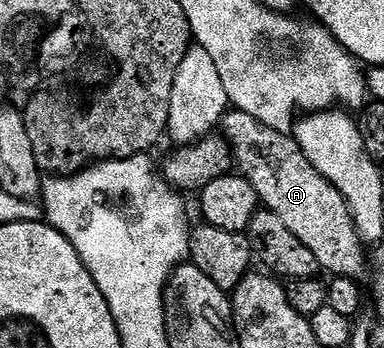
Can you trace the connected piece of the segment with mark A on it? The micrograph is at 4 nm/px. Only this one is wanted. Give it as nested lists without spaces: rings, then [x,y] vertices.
[[[238,111],[228,112],[221,125],[227,128],[225,140],[231,146],[234,164],[253,187],[262,208],[277,214],[285,227],[313,251],[324,274],[361,278],[365,245],[353,227],[347,200],[318,173],[309,159],[305,159],[294,136],[273,131],[253,119],[253,115]]]

